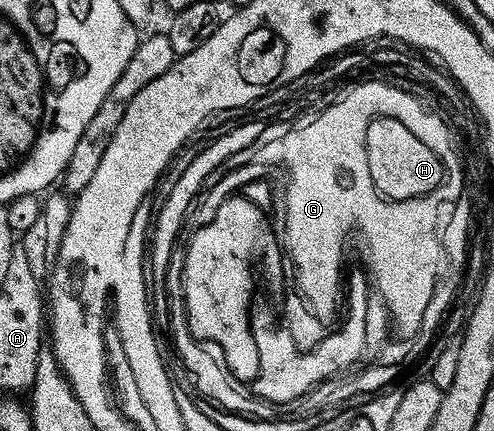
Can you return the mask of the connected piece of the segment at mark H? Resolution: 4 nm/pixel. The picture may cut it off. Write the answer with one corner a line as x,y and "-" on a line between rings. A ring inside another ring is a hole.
364,113
364,139
368,143
370,151
370,161
364,163
366,175
370,181
370,189
378,193
382,199
394,199
400,201
398,205
406,205
412,201
426,201
432,197
436,191
448,185
448,175
450,167
446,167
446,159
434,149
434,135
430,133
428,139
422,139
406,121
392,113

